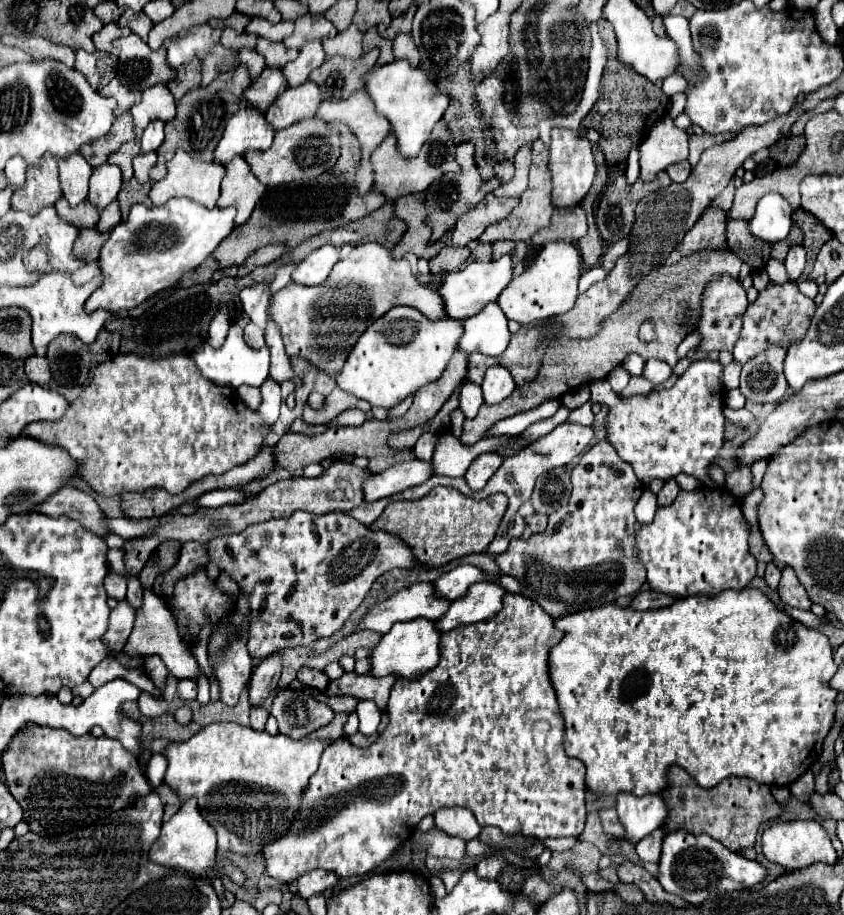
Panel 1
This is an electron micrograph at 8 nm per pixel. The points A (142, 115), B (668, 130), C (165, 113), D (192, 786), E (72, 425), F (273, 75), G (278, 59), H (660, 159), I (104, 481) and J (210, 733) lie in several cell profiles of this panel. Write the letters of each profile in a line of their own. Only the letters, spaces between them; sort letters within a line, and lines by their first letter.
A C
B H
D J
E I
F
G

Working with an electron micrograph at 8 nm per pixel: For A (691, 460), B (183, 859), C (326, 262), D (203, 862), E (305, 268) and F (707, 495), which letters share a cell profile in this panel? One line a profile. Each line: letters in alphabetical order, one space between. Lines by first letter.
A
B D
C E
F

